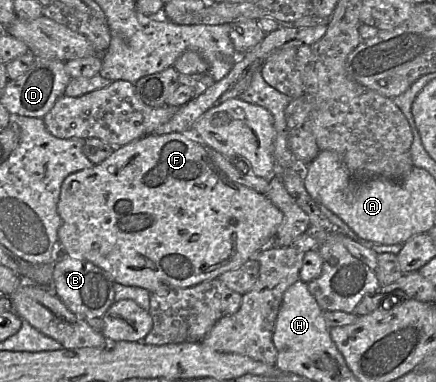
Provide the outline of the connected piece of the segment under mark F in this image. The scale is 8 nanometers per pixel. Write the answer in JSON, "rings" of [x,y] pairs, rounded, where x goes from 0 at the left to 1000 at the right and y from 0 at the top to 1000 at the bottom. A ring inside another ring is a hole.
{"rings":[[[392,346],[342,351],[289,380],[264,385],[236,424],[158,455],[144,474],[133,529],[142,586],[133,602],[135,662],[211,686],[241,707],[268,741],[317,749],[346,767],[383,764],[447,749],[466,736],[498,728],[509,715],[541,704],[615,644],[651,579],[651,560],[608,508],[537,476],[489,424],[475,393],[431,348]]]}

